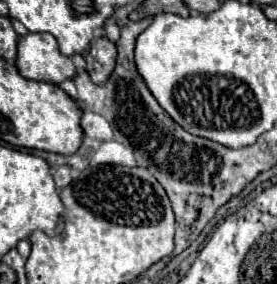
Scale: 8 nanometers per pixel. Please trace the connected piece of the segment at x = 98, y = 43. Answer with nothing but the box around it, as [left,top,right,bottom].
[85,36,117,84]

